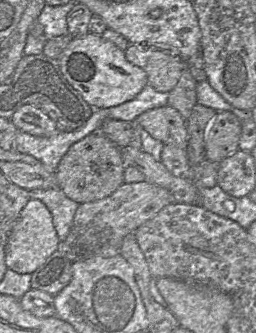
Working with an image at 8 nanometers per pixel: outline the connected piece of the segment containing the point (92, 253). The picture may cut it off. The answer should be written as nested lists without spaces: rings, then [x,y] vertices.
[[[144,182],[123,183],[106,198],[80,204],[65,240],[60,241],[60,251],[71,262],[91,257],[113,257],[120,254],[123,239],[146,221],[154,218],[165,206],[174,203],[172,195],[164,188]]]

